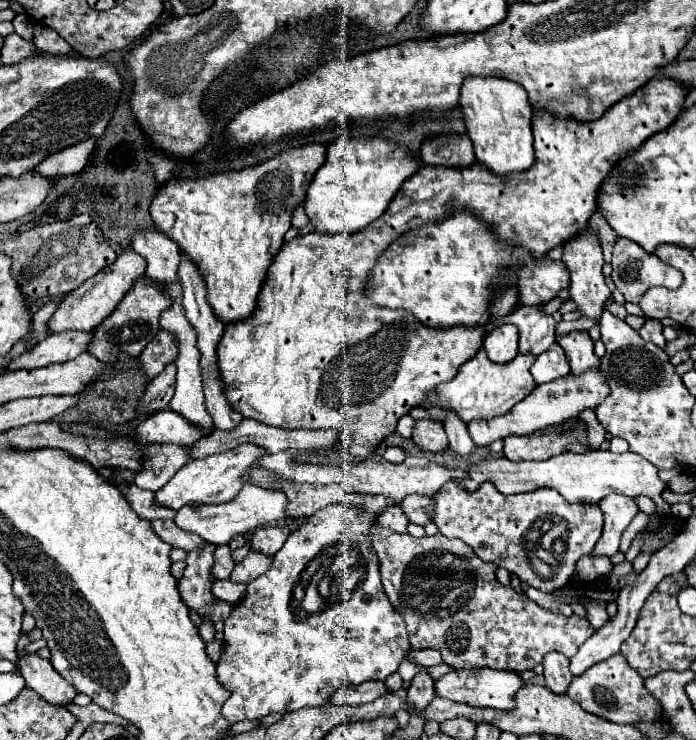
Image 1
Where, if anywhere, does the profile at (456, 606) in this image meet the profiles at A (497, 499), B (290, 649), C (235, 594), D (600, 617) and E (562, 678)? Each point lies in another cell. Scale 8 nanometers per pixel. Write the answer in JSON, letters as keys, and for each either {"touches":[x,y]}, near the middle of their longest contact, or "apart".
{"A":{"touches":[469,546]},"B":{"touches":[383,587]},"C":"apart","D":{"touches":[589,623]},"E":{"touches":[557,652]}}

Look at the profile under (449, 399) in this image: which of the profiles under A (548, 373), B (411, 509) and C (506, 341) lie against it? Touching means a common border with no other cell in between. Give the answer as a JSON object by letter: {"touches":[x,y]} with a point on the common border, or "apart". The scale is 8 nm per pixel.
{"A":{"touches":[531,373]},"B":"apart","C":{"touches":[496,362]}}

